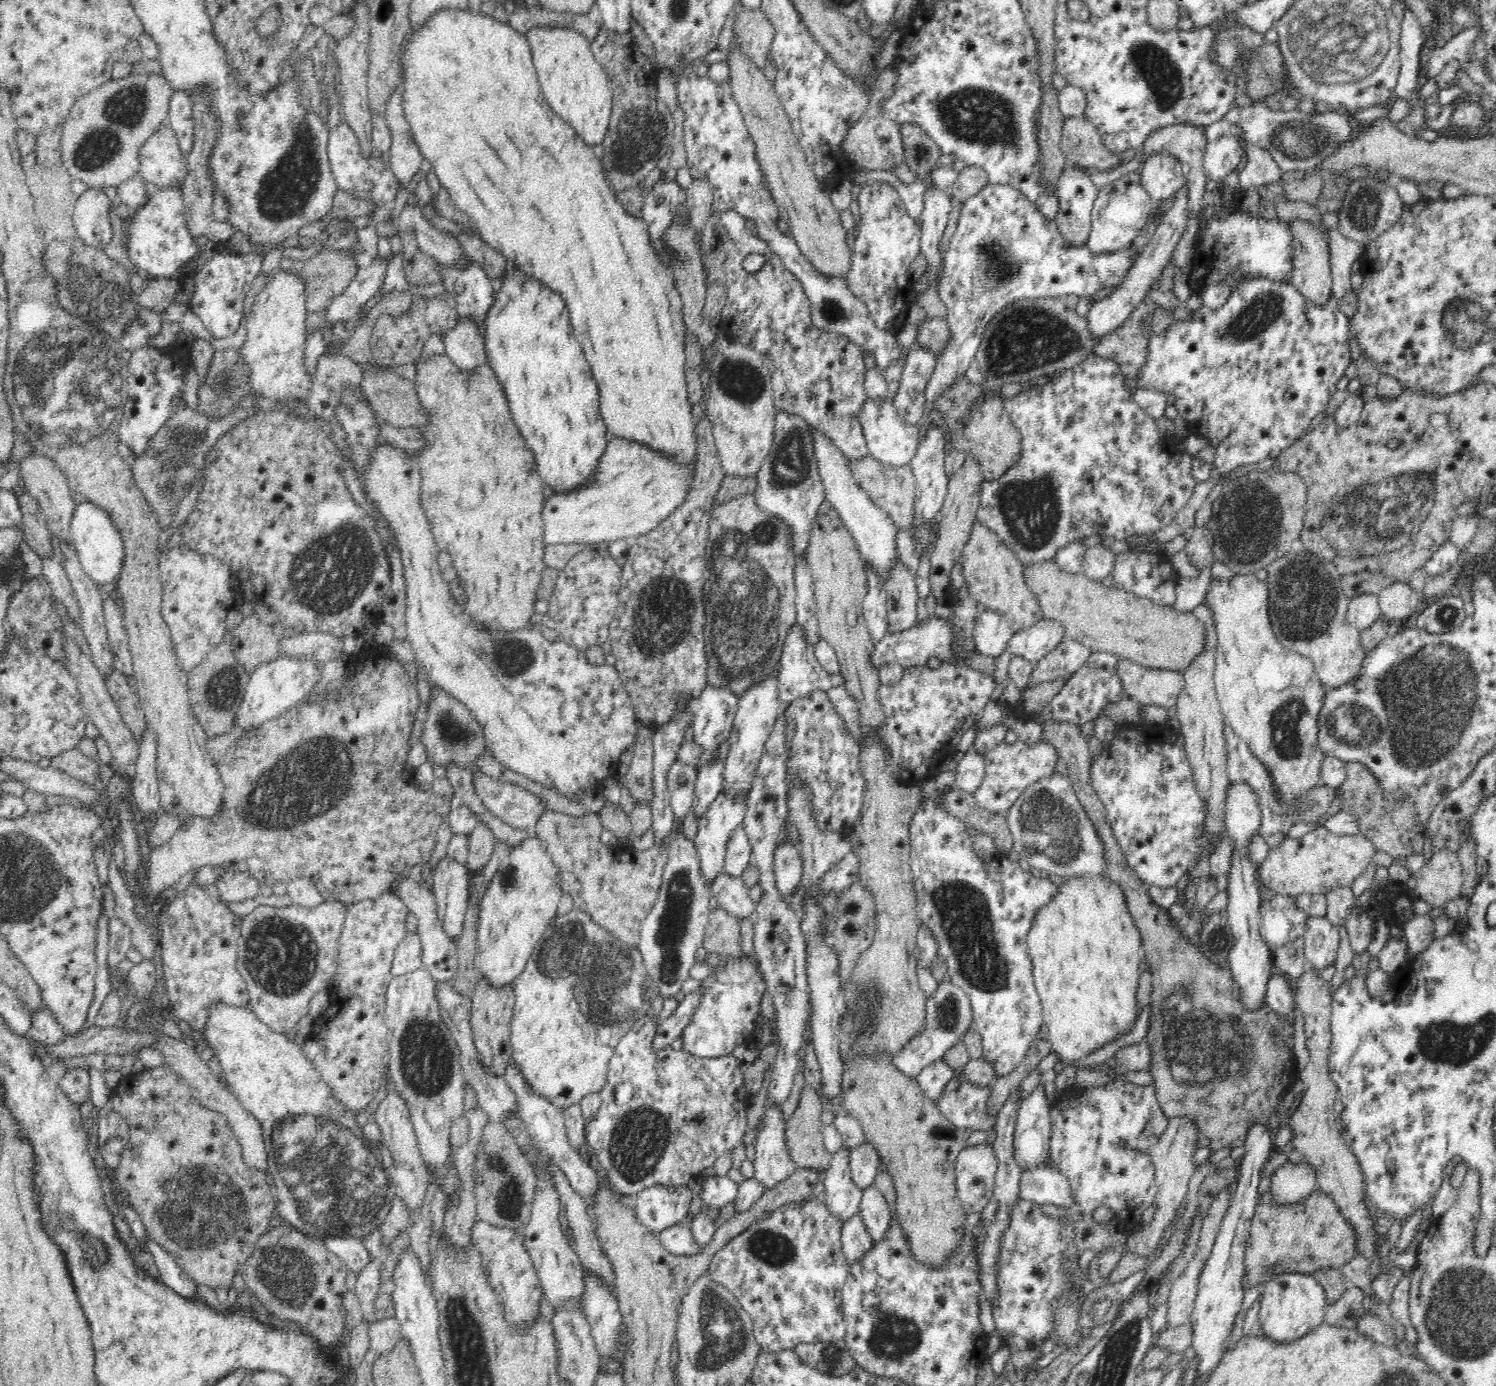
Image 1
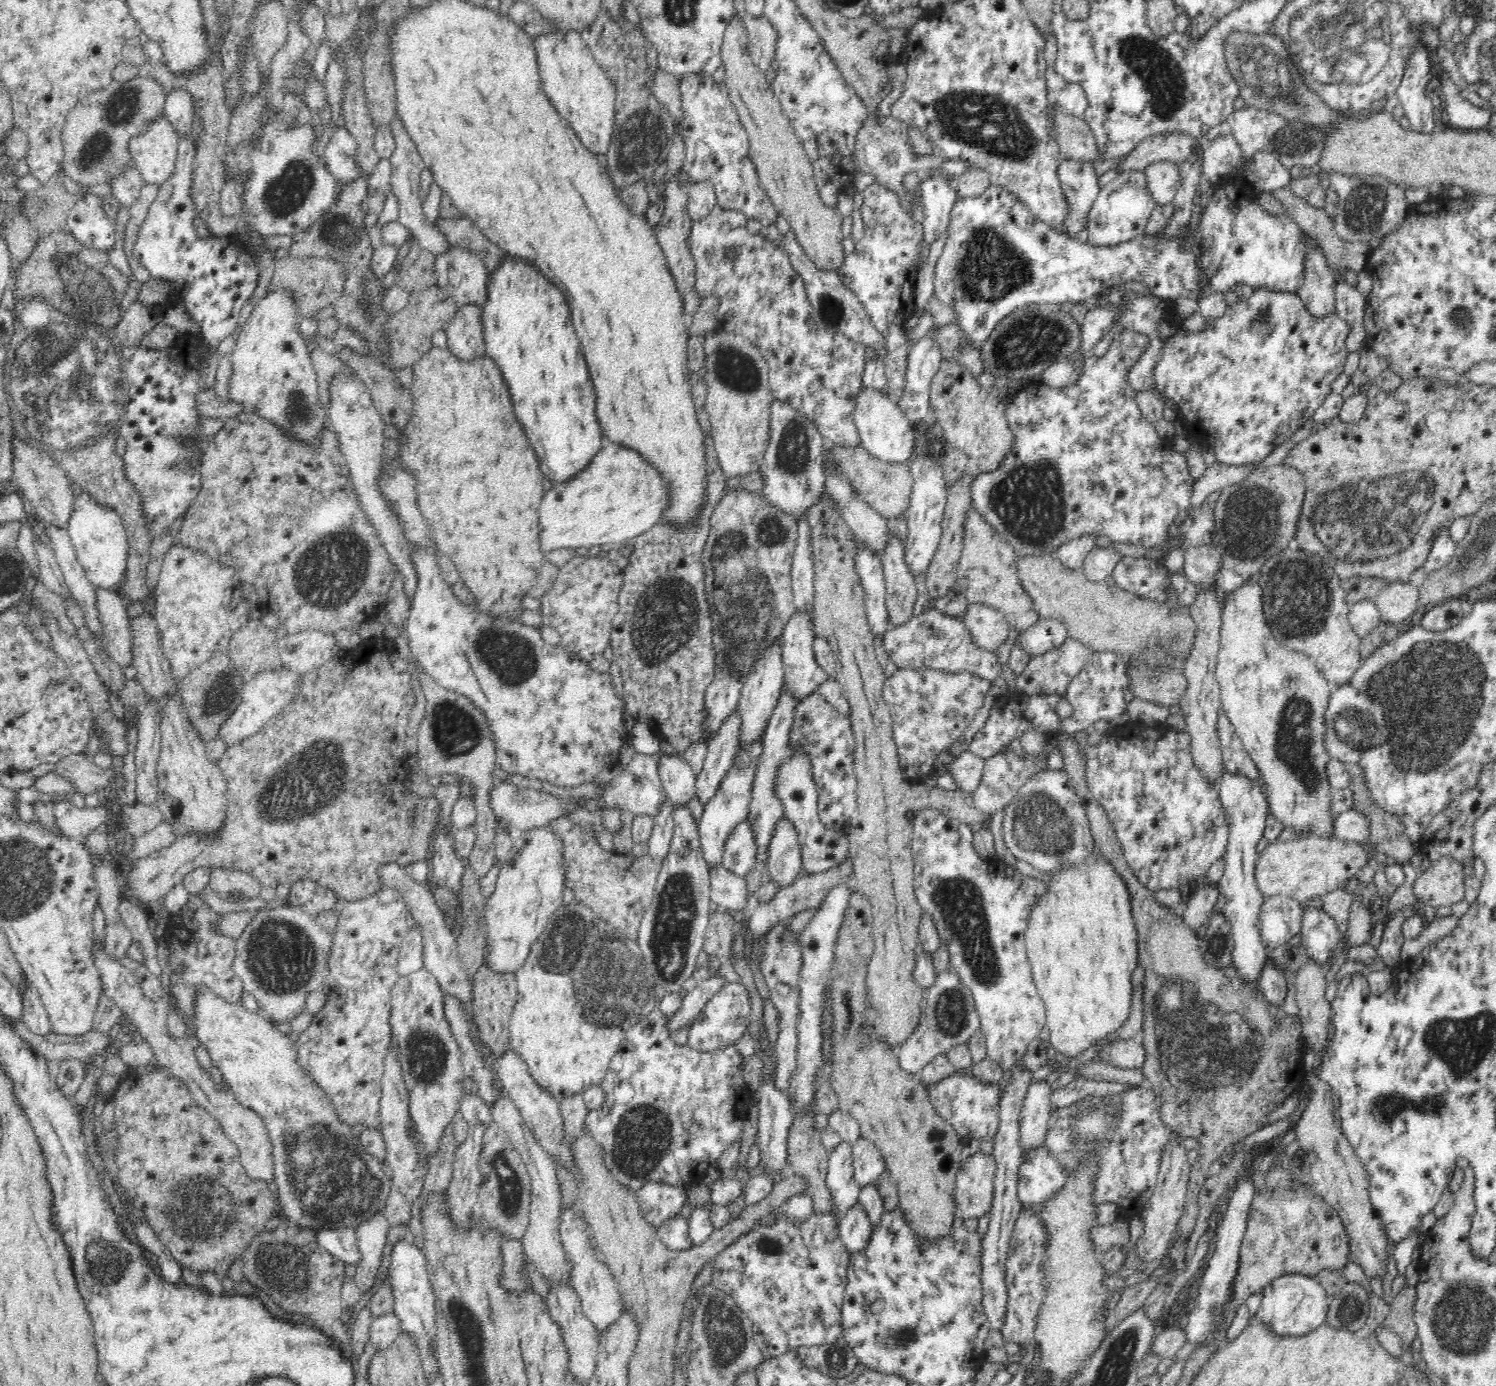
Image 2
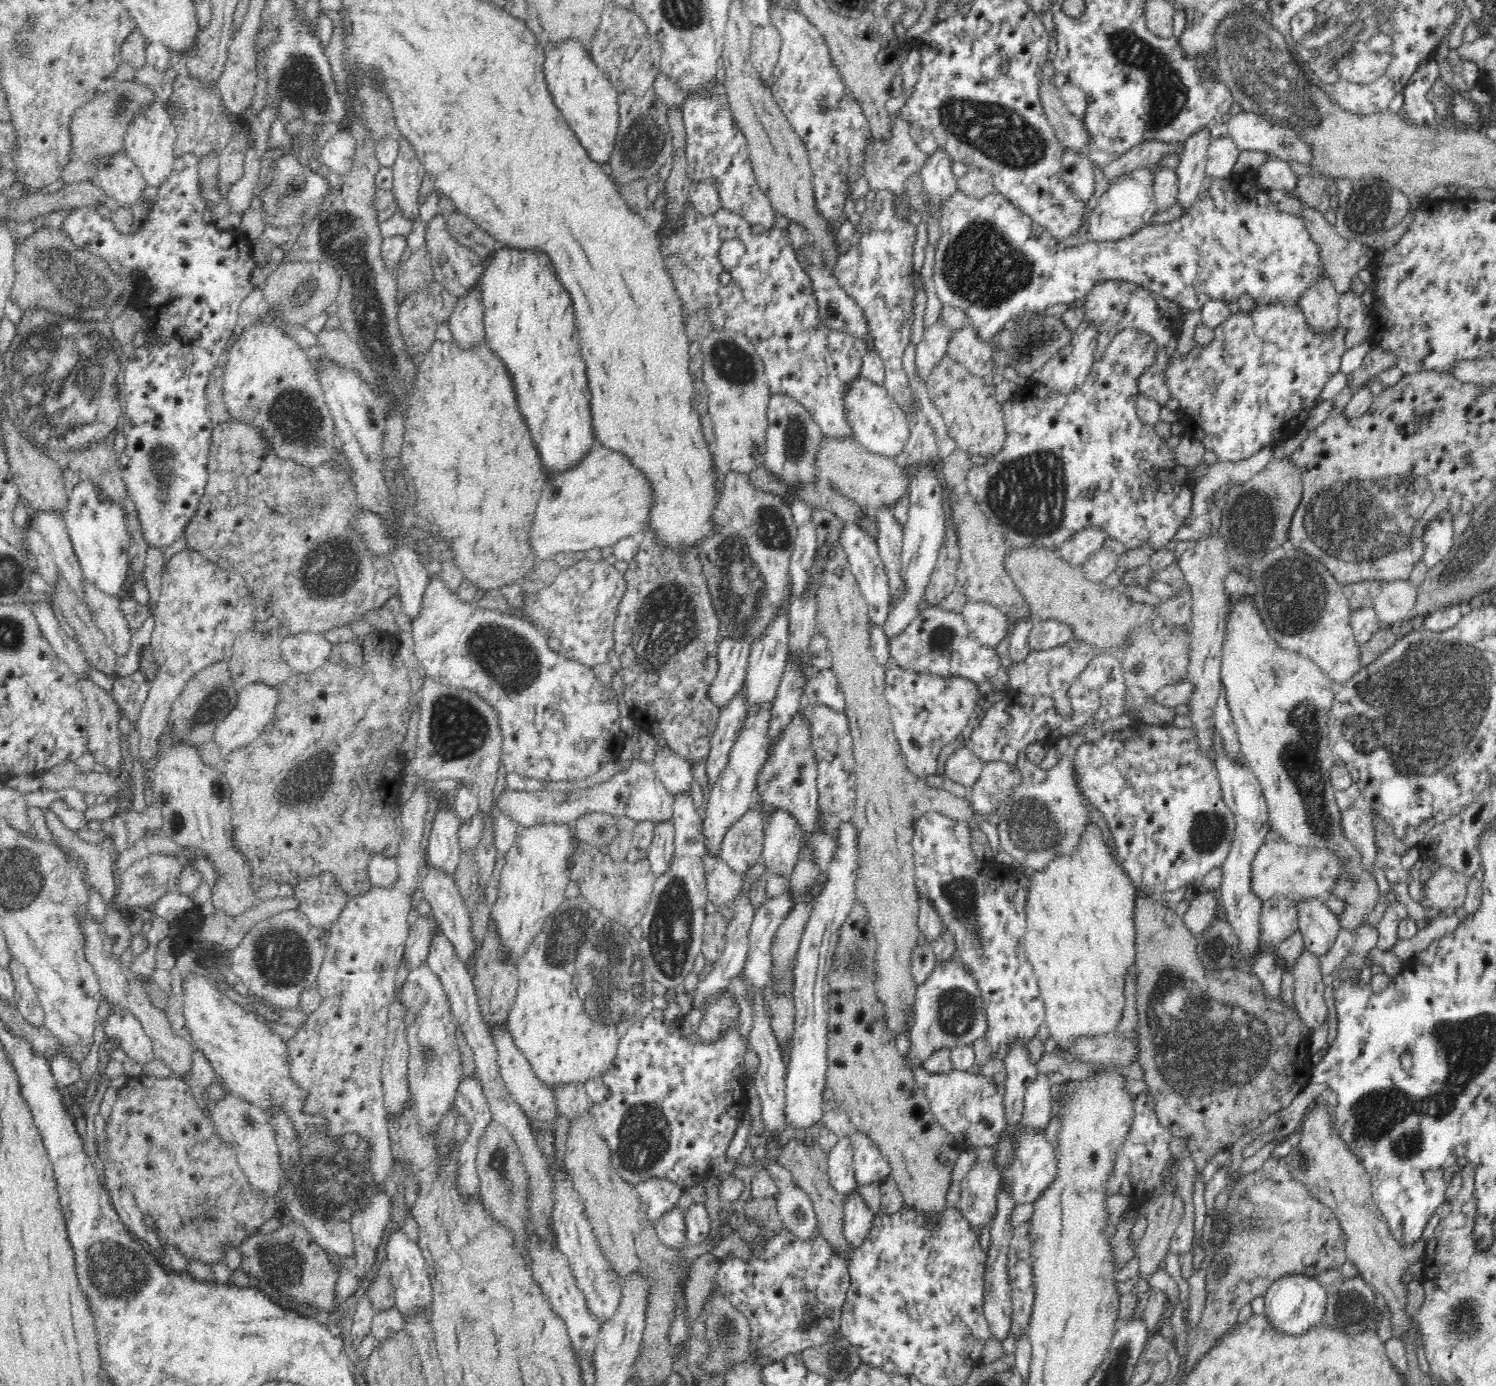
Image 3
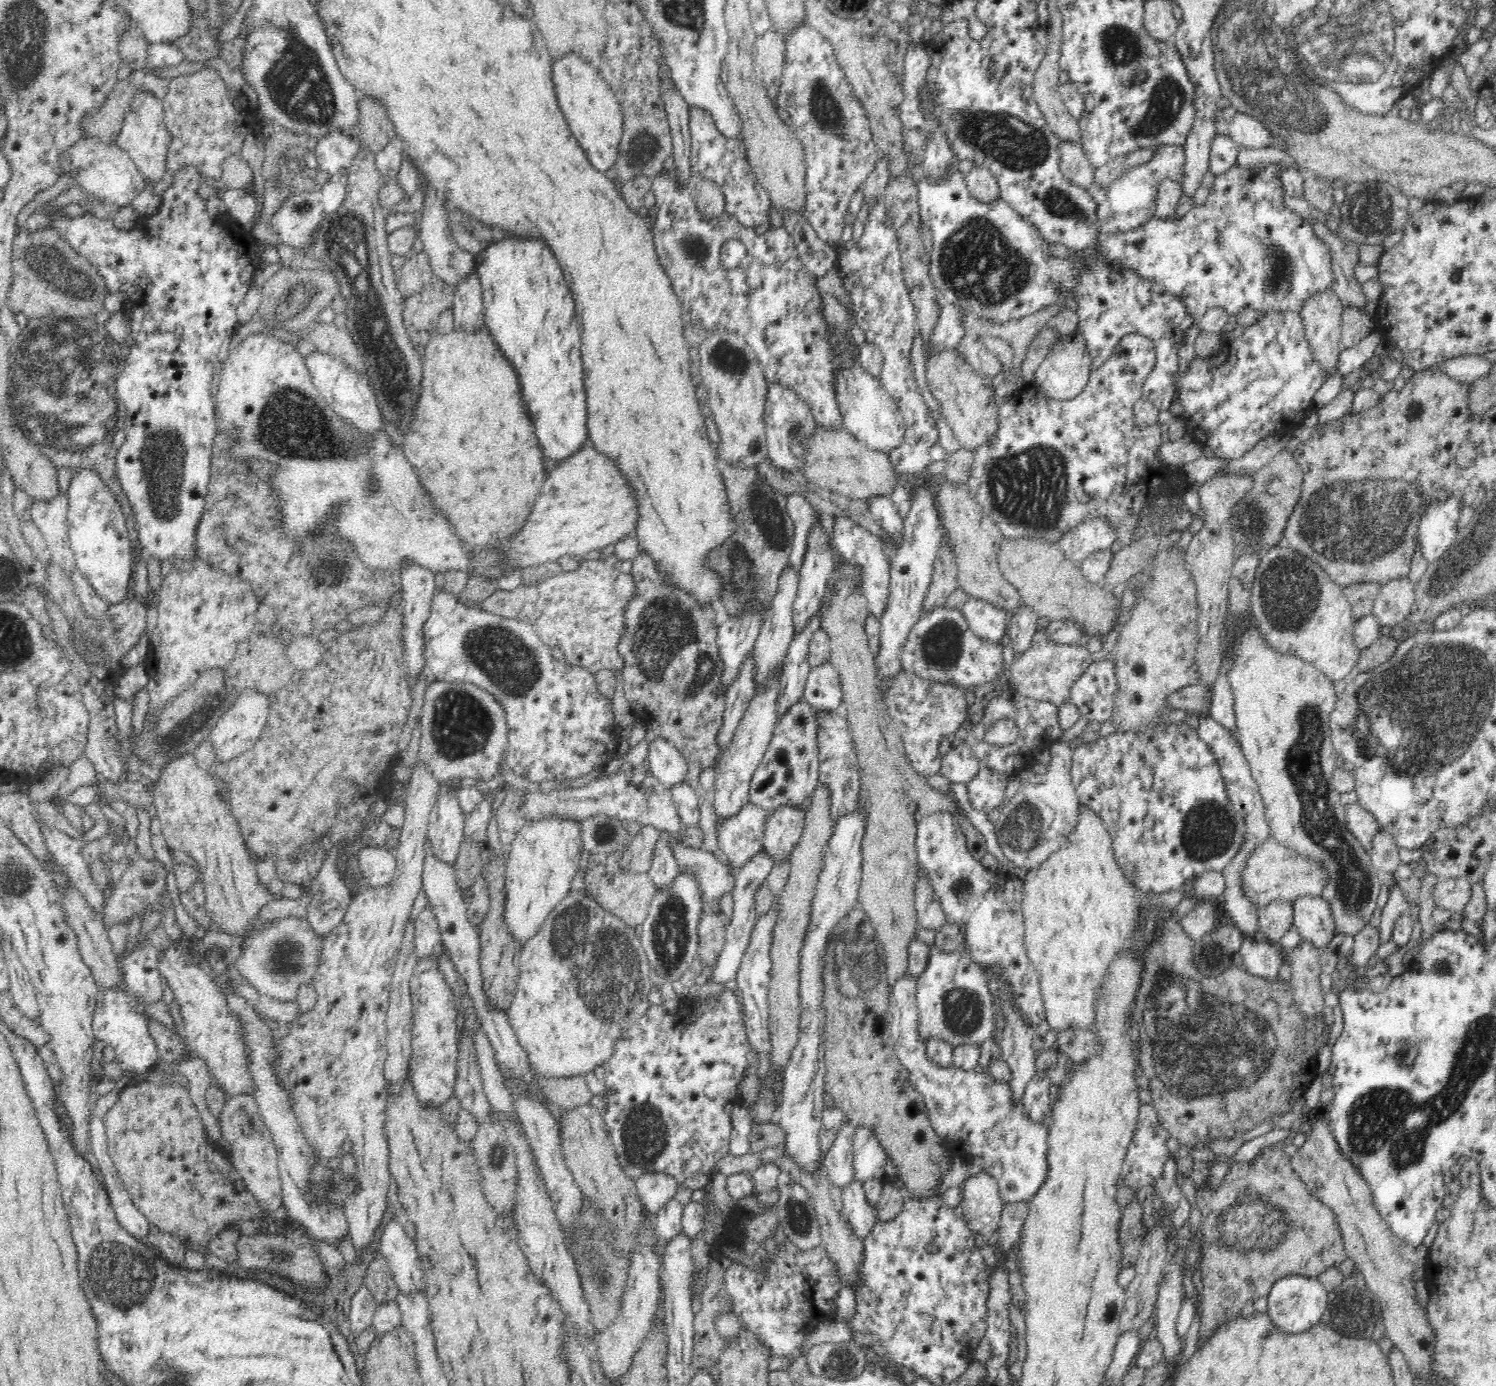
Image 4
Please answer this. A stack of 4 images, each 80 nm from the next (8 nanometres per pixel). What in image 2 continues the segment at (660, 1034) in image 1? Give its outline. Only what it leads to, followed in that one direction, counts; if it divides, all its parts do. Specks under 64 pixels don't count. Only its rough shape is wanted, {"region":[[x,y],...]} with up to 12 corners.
{"region":[[722,976],[698,982],[671,1016],[668,1031],[675,1036],[694,1020],[728,982]]}

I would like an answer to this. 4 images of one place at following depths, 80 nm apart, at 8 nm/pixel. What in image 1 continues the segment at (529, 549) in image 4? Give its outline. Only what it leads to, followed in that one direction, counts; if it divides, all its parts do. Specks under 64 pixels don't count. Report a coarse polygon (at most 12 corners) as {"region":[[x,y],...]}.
{"region":[[610,437],[544,503],[544,544],[607,545],[680,508],[695,465]]}

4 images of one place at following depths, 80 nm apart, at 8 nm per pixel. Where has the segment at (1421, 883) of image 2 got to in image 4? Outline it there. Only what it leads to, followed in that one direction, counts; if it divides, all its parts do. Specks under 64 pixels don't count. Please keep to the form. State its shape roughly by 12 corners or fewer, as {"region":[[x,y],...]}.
{"region":[[1439,878],[1436,907],[1463,912],[1472,896],[1465,878]]}

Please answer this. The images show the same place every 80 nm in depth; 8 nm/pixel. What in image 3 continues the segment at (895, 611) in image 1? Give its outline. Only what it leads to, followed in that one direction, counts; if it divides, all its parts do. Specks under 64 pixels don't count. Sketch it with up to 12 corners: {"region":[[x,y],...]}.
{"region":[[889,506],[874,513],[878,552],[888,573],[890,604],[900,600],[903,526]]}

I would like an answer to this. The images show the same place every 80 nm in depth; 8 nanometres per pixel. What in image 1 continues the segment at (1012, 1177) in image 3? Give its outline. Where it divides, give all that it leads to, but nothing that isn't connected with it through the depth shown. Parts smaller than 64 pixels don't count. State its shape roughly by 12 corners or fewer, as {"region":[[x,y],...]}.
{"region":[[1052,1162],[1024,1169],[1019,1198],[1073,1208],[1071,1184]]}

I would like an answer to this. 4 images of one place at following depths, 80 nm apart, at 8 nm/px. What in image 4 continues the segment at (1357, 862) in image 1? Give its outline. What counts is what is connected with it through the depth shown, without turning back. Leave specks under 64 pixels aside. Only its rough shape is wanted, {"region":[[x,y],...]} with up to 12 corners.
{"region":[[1270,838],[1241,872],[1256,906],[1318,896],[1327,870]]}

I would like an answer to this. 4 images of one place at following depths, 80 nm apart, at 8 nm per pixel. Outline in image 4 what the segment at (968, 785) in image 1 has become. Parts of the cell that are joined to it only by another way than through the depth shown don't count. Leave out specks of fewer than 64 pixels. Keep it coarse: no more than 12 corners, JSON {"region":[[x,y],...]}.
{"region":[[958,739],[941,758],[939,772],[966,784],[982,764]]}

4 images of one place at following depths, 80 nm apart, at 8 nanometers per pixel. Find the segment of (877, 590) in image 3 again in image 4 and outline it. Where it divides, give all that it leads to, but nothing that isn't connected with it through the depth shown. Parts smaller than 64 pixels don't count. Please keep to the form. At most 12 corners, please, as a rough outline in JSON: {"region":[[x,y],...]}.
{"region":[[835,516],[833,544],[860,571],[869,614],[890,596],[882,541],[848,516]]}

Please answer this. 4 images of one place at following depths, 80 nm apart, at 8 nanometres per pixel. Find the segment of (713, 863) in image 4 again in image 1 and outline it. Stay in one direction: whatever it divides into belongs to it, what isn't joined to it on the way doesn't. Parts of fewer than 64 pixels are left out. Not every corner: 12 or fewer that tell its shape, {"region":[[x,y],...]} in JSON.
{"region":[[722,870],[712,882],[712,898],[742,920],[754,911],[742,877]]}

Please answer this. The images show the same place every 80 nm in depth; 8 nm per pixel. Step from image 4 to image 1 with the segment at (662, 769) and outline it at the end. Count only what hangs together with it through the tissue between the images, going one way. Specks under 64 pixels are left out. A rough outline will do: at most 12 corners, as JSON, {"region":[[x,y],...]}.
{"region":[[676,760],[667,772],[674,824],[692,809],[697,771]]}

